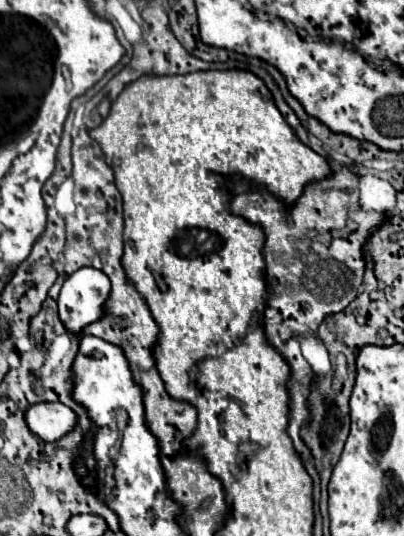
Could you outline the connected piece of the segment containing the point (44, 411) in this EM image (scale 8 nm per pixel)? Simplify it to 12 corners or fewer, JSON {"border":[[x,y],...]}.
{"border":[[61,402],[27,410],[27,426],[41,440],[55,442],[77,424]]}

